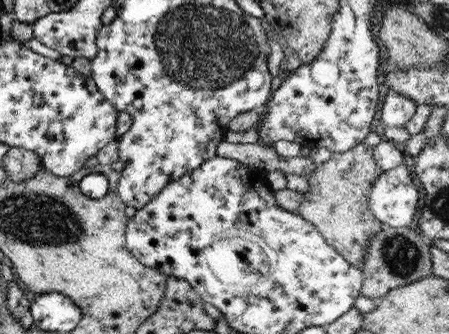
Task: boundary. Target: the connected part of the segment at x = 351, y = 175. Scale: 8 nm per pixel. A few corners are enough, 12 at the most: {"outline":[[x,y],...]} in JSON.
{"outline":[[364,142],[308,175],[296,213],[352,265],[384,224],[368,207],[382,173]]}

